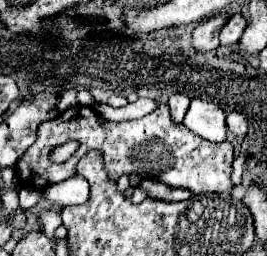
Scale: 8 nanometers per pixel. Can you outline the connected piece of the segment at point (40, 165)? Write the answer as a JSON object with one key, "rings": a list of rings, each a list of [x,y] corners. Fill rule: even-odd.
{"rings":[[[80,105],[70,107],[64,113],[60,113],[56,119],[44,121],[38,125],[38,139],[36,143],[18,159],[16,163],[16,175],[22,183],[22,187],[28,189],[44,189],[52,183],[70,179],[76,175],[76,163],[80,157],[84,157],[88,151],[100,151],[104,159],[104,169],[108,173],[110,181],[118,181],[122,175],[136,173],[142,179],[154,179],[162,181],[168,187],[176,189],[188,189],[194,195],[200,193],[226,193],[232,191],[232,143],[210,143],[202,137],[192,135],[182,123],[174,123],[168,113],[168,105],[158,105],[152,113],[144,115],[142,119],[114,123],[104,121],[92,107]],[[70,139],[80,139],[78,153],[62,163],[50,163],[48,153],[52,147],[66,143]]]}

